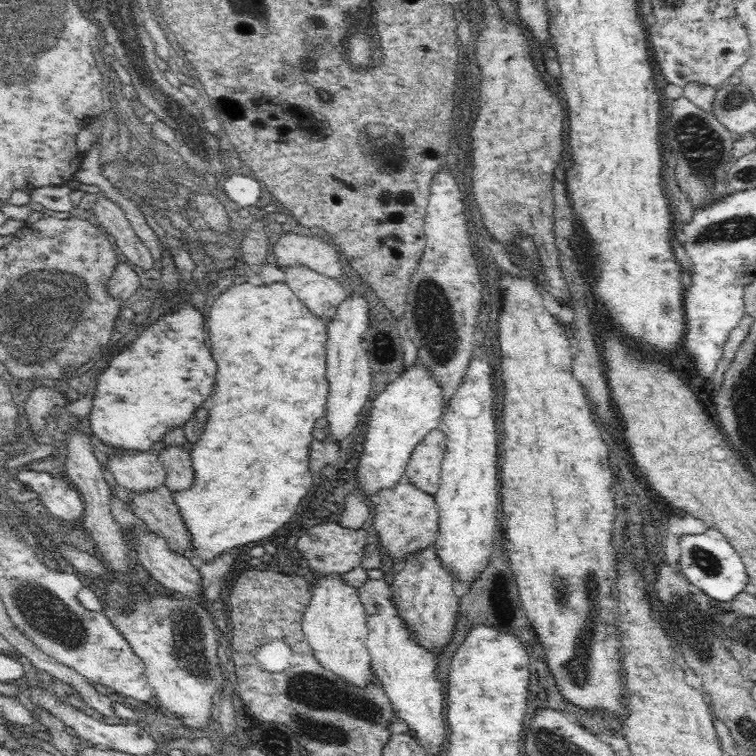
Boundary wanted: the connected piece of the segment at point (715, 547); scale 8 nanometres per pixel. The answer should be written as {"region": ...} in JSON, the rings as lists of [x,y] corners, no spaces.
{"region":[[[709,528],[701,534],[682,534],[679,536],[679,542],[681,556],[678,567],[680,572],[703,593],[716,601],[730,602],[738,594],[744,592],[749,583],[745,564],[719,530]]]}

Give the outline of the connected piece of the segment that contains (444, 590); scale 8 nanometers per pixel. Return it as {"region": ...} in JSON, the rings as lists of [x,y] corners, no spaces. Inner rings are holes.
{"region":[[[428,547],[412,556],[404,570],[394,576],[391,584],[394,600],[399,603],[397,609],[400,610],[400,616],[409,629],[416,633],[416,640],[426,649],[433,650],[435,658],[451,643],[456,629],[460,600],[453,592],[452,581],[453,577],[446,571],[435,549]]]}

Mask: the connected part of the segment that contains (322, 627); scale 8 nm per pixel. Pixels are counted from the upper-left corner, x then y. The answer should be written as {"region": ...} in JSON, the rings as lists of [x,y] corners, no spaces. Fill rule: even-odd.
{"region":[[[328,573],[328,576],[322,576],[314,586],[310,606],[304,612],[304,618],[300,618],[301,630],[304,630],[304,637],[308,638],[308,646],[312,646],[317,662],[342,677],[354,688],[361,689],[377,682],[374,680],[370,650],[367,647],[365,611],[357,589],[346,584],[339,573]]]}

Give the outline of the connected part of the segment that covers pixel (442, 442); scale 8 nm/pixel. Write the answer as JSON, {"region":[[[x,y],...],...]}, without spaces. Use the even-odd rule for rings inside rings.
{"region":[[[434,429],[416,445],[406,467],[405,479],[422,492],[434,494],[441,479],[441,466],[447,446],[443,429]]]}

